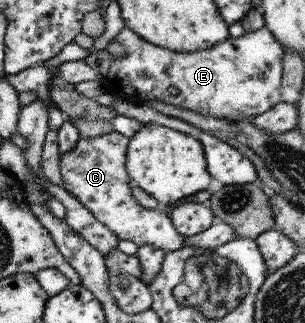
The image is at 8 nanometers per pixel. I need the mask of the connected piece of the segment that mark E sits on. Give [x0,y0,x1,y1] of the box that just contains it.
[119,27,285,121]

